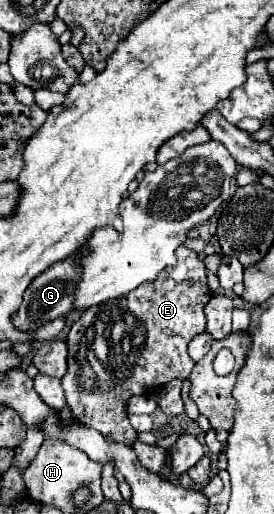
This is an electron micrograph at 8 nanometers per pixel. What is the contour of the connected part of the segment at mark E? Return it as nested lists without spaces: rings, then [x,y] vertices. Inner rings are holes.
[[[188,248],[178,250],[178,262],[172,268],[166,268],[154,282],[142,284],[138,290],[132,290],[124,298],[114,298],[92,306],[82,312],[68,332],[68,372],[62,378],[62,388],[72,410],[72,416],[86,424],[88,428],[98,430],[108,440],[122,442],[132,446],[136,430],[130,426],[126,404],[132,396],[144,396],[148,390],[168,384],[170,380],[186,380],[194,368],[186,348],[188,342],[202,334],[206,328],[204,306],[210,300],[210,288],[206,282],[206,266],[196,252]],[[86,352],[94,352],[98,362],[86,360]]]

